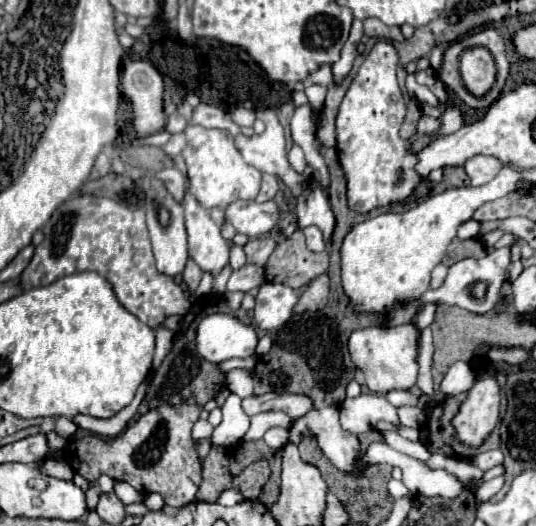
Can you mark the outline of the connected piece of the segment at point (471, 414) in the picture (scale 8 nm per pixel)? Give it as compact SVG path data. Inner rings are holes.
M483 372L477 376L459 412L451 420L455 438L465 446L479 448L499 422L499 400L501 388L497 384L497 372Z

